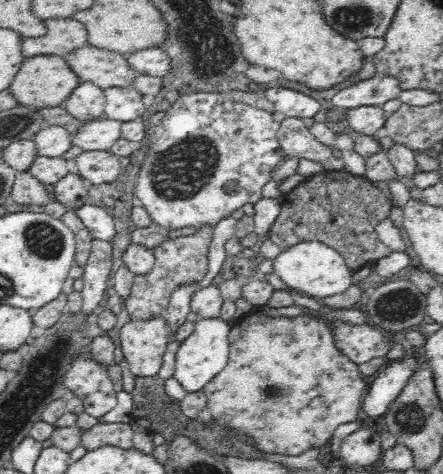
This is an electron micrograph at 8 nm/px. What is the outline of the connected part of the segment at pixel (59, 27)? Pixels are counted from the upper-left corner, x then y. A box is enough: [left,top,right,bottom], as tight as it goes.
[24,18,88,57]

